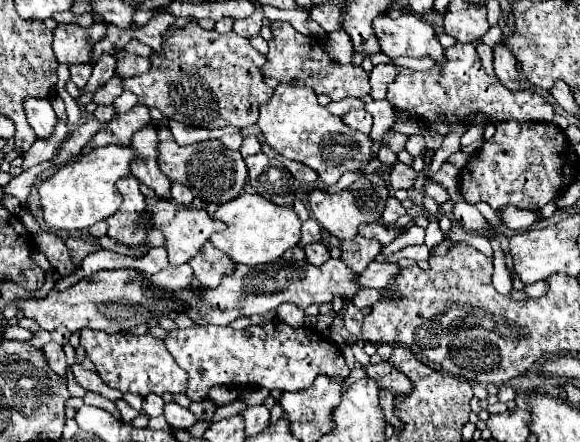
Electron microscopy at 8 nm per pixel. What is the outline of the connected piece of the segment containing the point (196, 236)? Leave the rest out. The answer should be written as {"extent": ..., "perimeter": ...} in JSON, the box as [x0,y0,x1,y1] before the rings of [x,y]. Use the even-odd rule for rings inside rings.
{"extent":[139,201,223,265],"perimeter":[[[157,201],[153,207],[149,207],[141,215],[139,223],[159,229],[163,233],[165,249],[169,255],[169,265],[187,263],[195,255],[195,251],[199,251],[199,247],[211,237],[211,233],[223,229],[223,225],[219,221],[211,219],[211,215],[207,211],[195,209],[195,207],[183,207],[183,205],[177,205],[175,201]]]}

